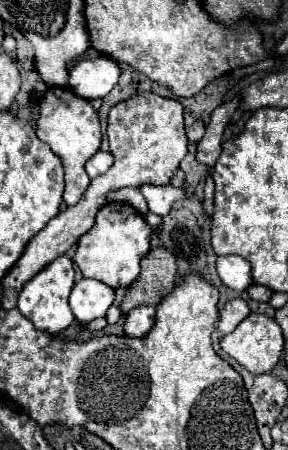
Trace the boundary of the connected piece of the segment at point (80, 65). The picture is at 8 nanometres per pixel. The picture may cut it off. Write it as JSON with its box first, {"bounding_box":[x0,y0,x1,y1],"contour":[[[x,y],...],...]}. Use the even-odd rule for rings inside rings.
{"bounding_box":[67,57,119,99],"contour":[[[109,57],[81,59],[69,69],[67,87],[83,99],[105,97],[119,79],[119,67]]]}

